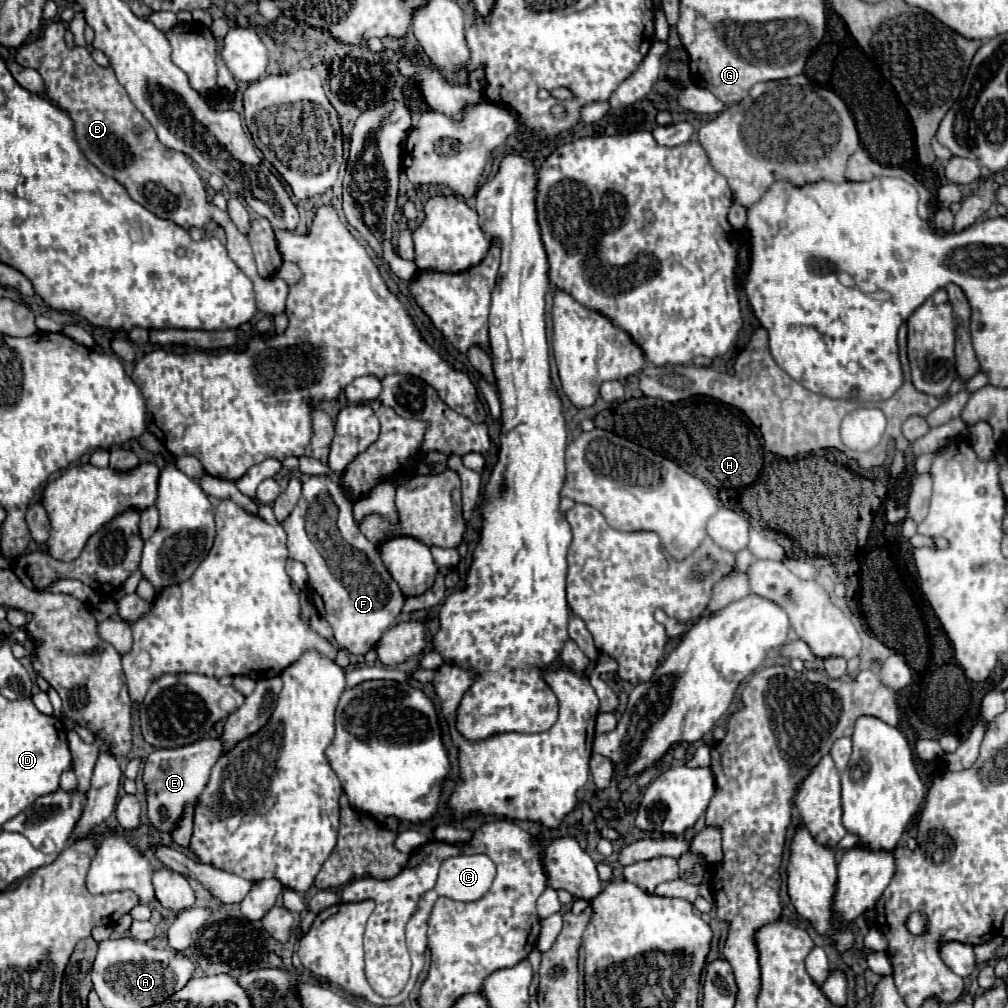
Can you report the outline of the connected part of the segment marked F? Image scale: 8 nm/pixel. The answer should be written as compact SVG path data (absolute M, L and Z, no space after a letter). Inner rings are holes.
M325 475L309 477L303 483L301 499L297 501L295 509L281 525L289 537L287 539L289 557L295 561L301 561L305 565L305 569L309 573L309 591L311 591L313 605L317 605L317 611L321 613L321 617L325 617L329 621L329 625L333 627L335 641L337 641L339 649L345 649L351 655L365 655L369 649L375 647L375 643L379 641L383 631L387 631L393 625L395 617L401 613L405 597L403 597L399 585L391 579L387 567L383 565L383 561L379 557L379 549L371 541L367 541L367 537L359 531L359 525L353 517L353 503L347 499L343 487L333 483ZM313 511L321 511L321 515L325 515L325 519L311 521L309 517Z

